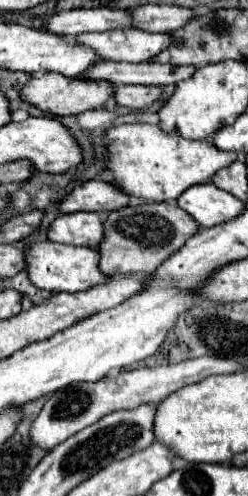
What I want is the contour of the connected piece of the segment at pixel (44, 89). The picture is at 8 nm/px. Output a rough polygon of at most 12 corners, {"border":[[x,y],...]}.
{"border":[[57,72],[27,80],[21,98],[53,116],[101,108],[105,80]]}

